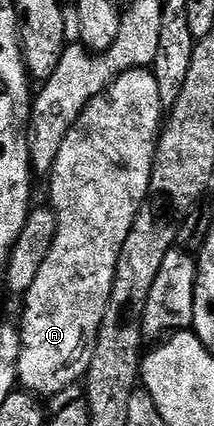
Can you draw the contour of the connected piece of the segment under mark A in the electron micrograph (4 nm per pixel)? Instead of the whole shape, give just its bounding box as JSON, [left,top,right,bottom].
[18,69,166,397]

